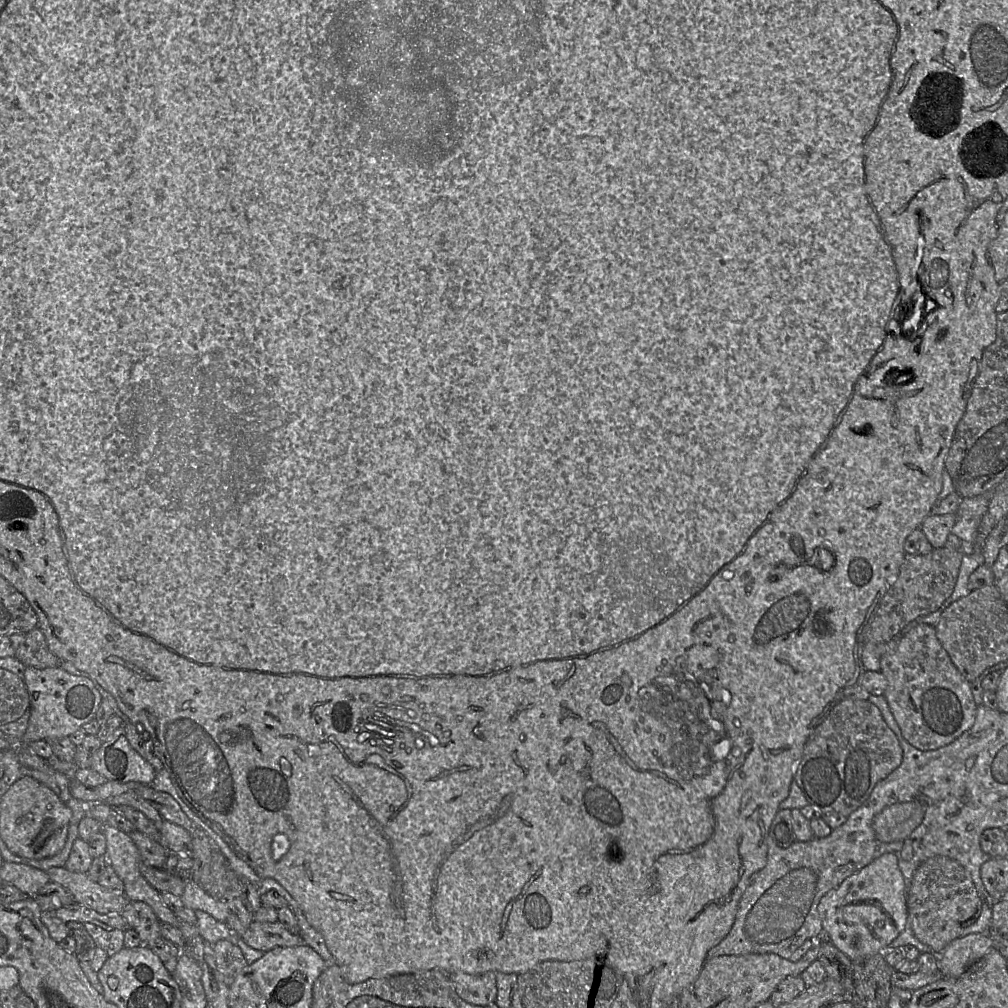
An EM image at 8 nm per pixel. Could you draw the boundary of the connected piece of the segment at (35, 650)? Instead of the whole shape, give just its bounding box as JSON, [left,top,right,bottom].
[14,627,60,669]

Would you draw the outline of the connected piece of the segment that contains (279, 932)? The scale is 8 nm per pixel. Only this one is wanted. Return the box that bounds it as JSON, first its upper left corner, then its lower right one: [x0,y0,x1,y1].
[241,921,304,952]

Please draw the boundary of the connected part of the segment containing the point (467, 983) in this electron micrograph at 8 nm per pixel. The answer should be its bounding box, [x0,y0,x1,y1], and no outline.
[448,971,497,1005]

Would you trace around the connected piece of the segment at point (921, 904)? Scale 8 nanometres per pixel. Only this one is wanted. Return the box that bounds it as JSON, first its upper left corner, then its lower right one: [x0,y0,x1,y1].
[906,855,981,954]

